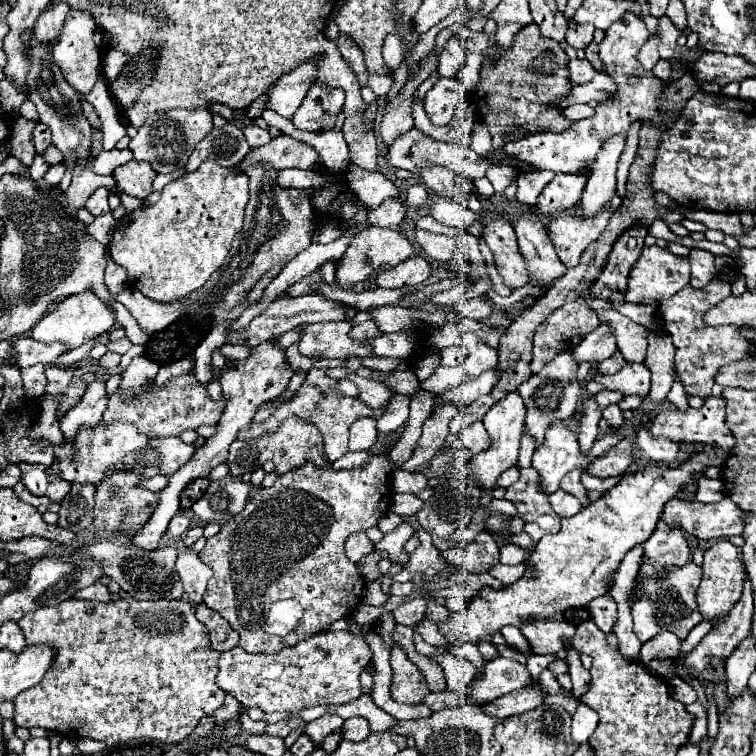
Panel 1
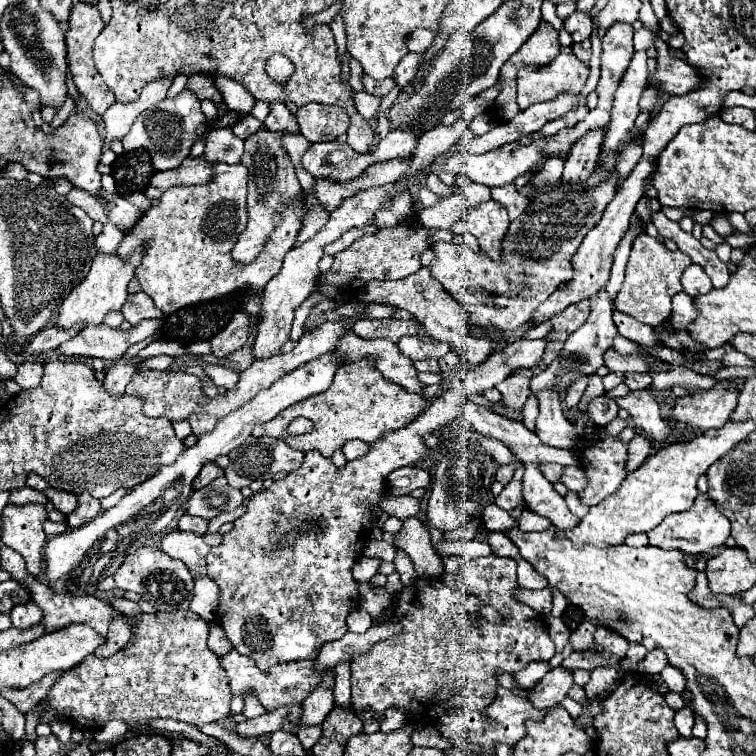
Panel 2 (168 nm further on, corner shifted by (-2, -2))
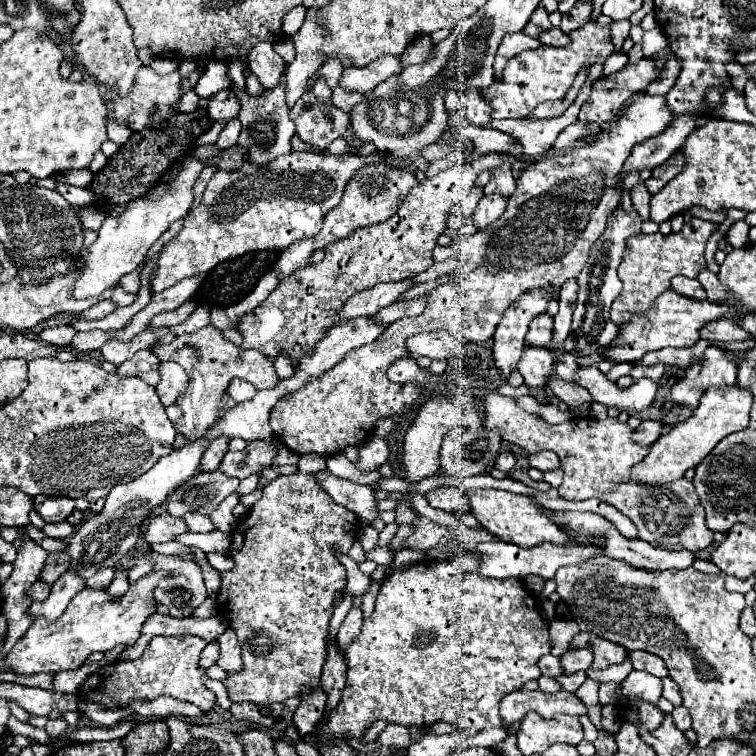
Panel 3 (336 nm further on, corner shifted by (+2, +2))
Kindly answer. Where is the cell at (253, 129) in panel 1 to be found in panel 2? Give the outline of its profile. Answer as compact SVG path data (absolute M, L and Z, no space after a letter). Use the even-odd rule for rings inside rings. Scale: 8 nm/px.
M244 115L244 117L232 127L232 133L234 133L236 137L240 137L240 139L248 139L248 135L260 131L262 127L264 127L264 125L262 125L256 117L252 117L252 115Z

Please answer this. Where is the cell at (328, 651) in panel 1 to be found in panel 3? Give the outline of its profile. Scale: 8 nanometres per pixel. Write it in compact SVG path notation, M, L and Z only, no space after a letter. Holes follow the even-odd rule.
M228 627L224 631L224 635L218 639L220 643L220 659L218 665L230 673L230 671L240 671L242 669L242 659L240 659L240 645L238 645L238 637L232 631L232 627Z

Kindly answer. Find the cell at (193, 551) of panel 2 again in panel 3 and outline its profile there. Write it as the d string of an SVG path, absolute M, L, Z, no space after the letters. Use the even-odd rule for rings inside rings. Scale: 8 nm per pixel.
M162 511L162 513L156 513L150 517L144 537L148 543L166 543L186 531L188 531L188 527L186 527L184 519L172 517L168 511Z

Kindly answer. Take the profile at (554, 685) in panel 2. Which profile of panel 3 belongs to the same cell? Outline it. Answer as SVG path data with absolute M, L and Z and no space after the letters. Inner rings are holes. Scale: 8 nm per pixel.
M588 643L582 649L570 649L566 655L562 655L562 667L566 675L572 675L576 671L586 671L592 665L594 653L592 653L592 643Z

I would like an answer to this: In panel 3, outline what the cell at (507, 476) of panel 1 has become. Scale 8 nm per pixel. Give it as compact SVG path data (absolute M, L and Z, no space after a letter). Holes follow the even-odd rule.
M502 451L502 453L498 455L494 467L500 469L500 471L504 471L504 473L510 473L510 471L516 467L516 463L518 463L518 459L516 459L516 455L514 455L512 451Z

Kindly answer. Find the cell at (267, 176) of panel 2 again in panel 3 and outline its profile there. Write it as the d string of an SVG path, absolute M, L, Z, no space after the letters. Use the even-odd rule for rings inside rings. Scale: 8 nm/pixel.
M284 75L274 89L264 89L260 97L252 97L248 95L248 91L238 89L236 85L232 87L232 91L240 99L238 121L242 123L242 133L240 133L238 145L248 149L248 161L254 165L266 167L278 155L292 151L290 139L294 135L294 123L290 119L290 107L284 103Z

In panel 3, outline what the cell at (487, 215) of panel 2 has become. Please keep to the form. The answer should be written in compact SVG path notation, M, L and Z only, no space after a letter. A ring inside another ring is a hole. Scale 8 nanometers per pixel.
M484 195L478 201L478 207L474 211L474 223L478 229L484 229L486 225L490 225L492 221L496 221L506 207L506 197L502 195Z

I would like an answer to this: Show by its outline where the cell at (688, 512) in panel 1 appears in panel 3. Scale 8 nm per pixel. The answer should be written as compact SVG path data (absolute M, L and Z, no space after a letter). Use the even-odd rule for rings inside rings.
M496 391L482 397L482 403L484 403L484 413L486 413L484 425L490 429L498 429L502 433L504 441L522 447L526 453L548 449L558 455L558 459L562 463L562 471L564 471L564 481L558 487L560 497L572 499L572 501L584 501L584 499L596 497L608 505L616 507L638 527L638 539L650 543L652 547L688 549L688 551L696 553L700 549L706 549L712 543L714 533L704 525L706 513L704 513L704 507L698 503L698 495L690 481L678 479L676 483L668 483L668 487L656 487L658 491L650 491L650 493L646 493L646 489L640 487L640 483L632 483L630 469L648 455L648 447L640 447L638 443L632 443L632 429L628 427L628 423L620 423L618 419L610 419L610 417L604 421L594 419L594 417L574 417L574 419L552 425L552 423L546 423L542 417L530 415L524 409L520 409L516 405L516 399L504 397Z

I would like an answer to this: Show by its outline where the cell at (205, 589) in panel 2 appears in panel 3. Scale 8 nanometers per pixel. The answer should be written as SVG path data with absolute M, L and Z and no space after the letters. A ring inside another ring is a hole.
M168 541L168 543L158 543L158 545L148 545L152 551L158 551L158 553L168 553L168 555L176 555L176 553L182 553L182 551L190 551L190 547L184 547L180 545L178 541Z

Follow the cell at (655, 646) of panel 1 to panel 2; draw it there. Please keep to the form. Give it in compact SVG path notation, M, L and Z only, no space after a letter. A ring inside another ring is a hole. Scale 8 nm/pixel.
M652 649L652 651L648 651L646 657L638 663L638 671L640 671L640 673L650 673L650 675L654 675L654 673L660 673L666 663L668 663L668 661L666 661L664 651L662 651L662 649Z

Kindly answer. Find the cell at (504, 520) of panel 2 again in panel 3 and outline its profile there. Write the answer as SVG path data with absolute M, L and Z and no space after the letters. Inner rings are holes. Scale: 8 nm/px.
M442 487L442 489L434 489L430 493L426 493L426 499L432 507L442 509L442 511L470 511L468 505L468 497L464 493L460 493L460 489L456 487Z

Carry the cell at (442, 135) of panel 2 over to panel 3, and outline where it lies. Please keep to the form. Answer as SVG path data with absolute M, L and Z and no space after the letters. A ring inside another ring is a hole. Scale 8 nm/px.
M582 87L582 95L578 95L578 99L572 103L572 107L558 119L508 119L508 121L492 121L488 127L492 129L500 129L508 135L512 135L514 139L518 139L524 147L524 155L528 157L536 157L536 155L544 155L554 147L556 137L560 135L560 131L568 125L572 125L578 119L578 111L582 107L584 101L588 101L590 95L590 87Z

